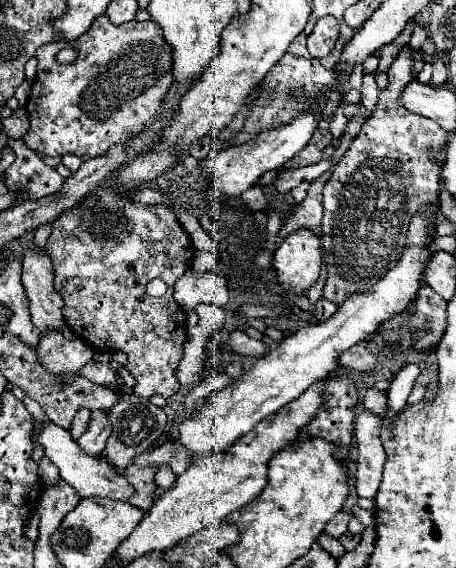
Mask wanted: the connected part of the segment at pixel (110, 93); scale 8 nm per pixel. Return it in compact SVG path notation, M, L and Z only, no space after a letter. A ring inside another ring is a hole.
M100 16L96 18L94 26L90 26L90 30L80 38L72 42L62 40L40 46L40 50L36 52L36 60L38 74L34 78L32 92L26 104L30 130L22 140L30 150L38 150L46 156L74 154L80 158L94 158L98 154L106 154L106 150L110 150L110 146L116 146L118 142L130 142L136 136L142 136L142 132L146 132L146 128L154 124L160 104L168 94L170 84L174 82L170 46L162 42L160 28L152 20L130 20L122 26L114 26L106 16ZM68 46L78 52L78 58L72 64L60 64L56 60L56 54Z

